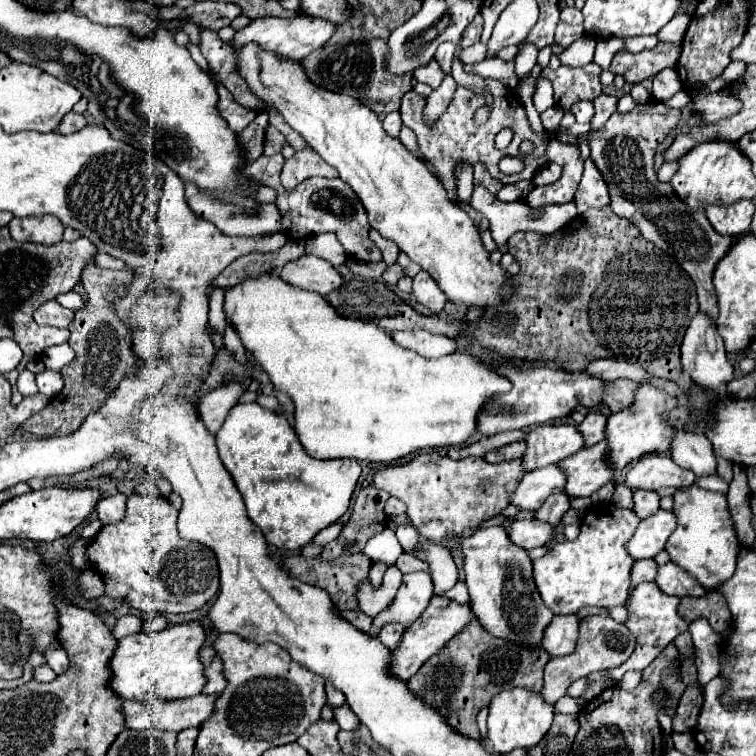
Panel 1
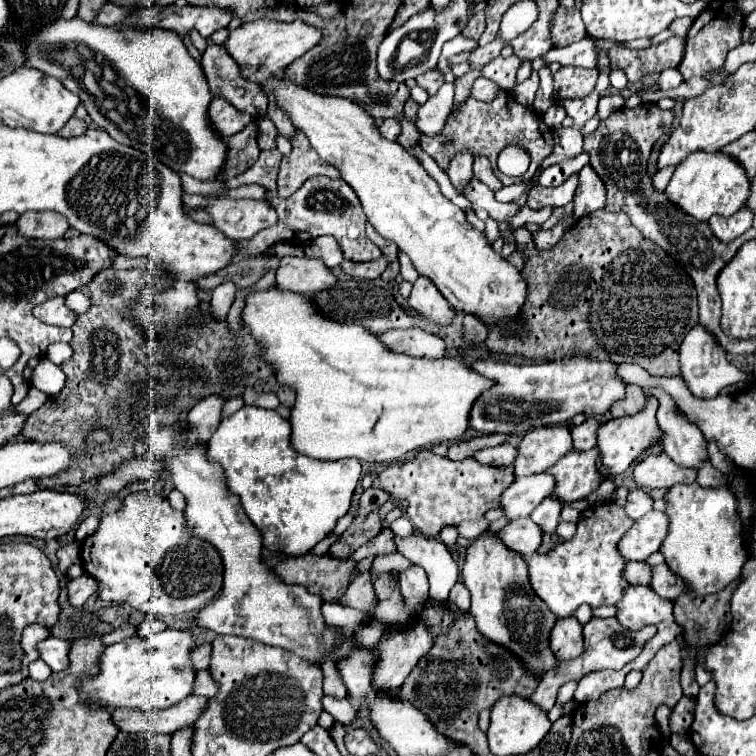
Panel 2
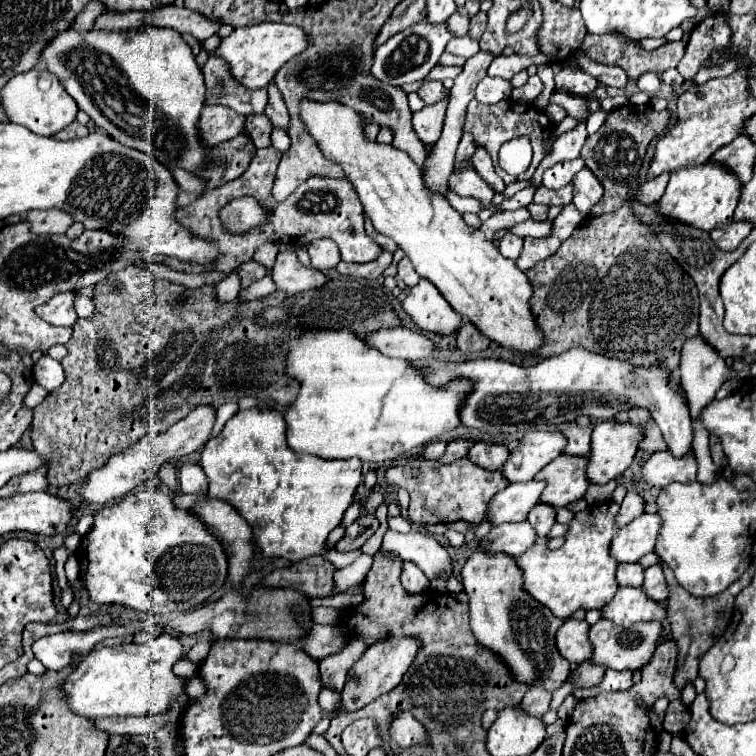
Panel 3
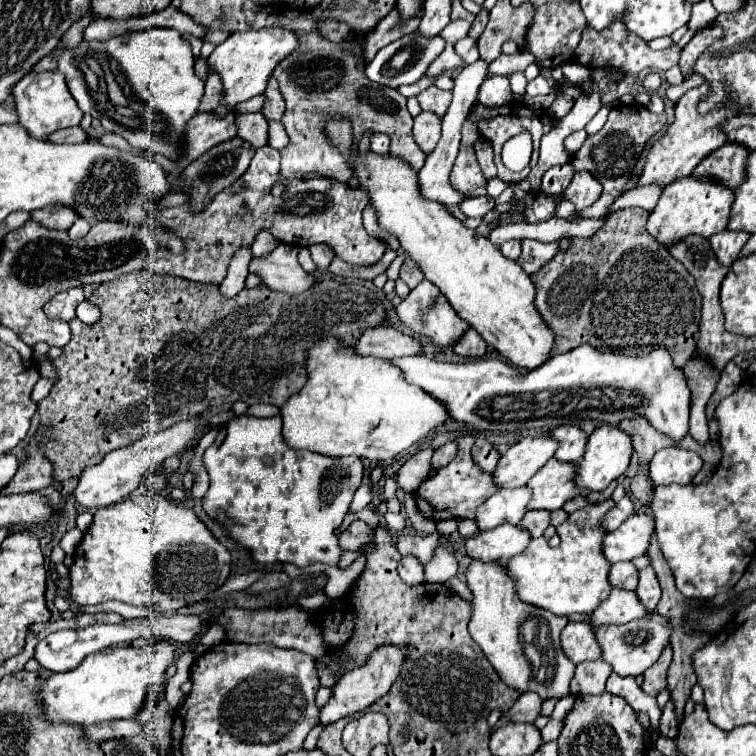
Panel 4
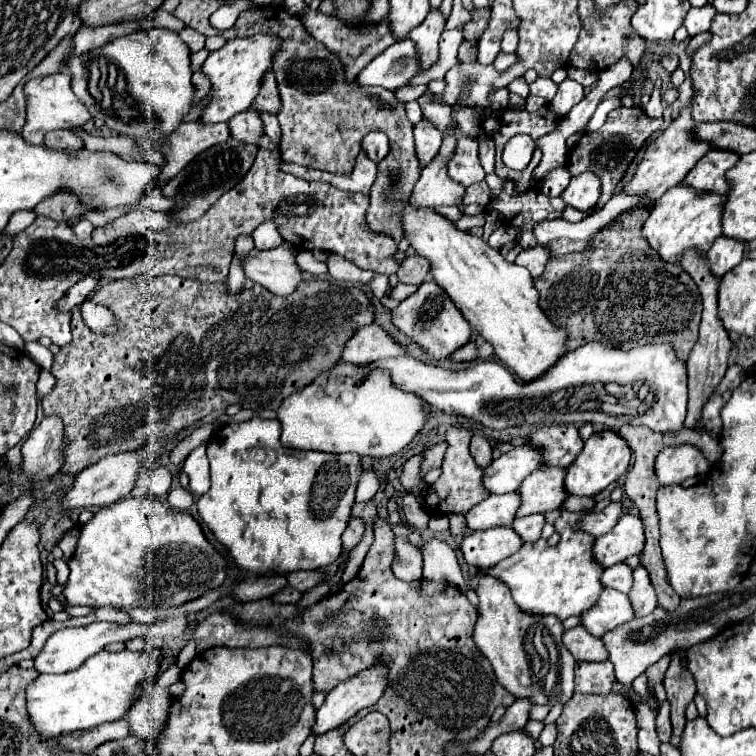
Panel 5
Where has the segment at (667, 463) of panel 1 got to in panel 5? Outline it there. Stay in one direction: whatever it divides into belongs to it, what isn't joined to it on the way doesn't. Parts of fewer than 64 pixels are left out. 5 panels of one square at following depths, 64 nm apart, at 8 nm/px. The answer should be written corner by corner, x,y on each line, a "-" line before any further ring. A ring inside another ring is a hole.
670,446
664,448
656,458
656,476
662,486
682,484
684,480
704,474
710,470
710,464
702,456
702,452
694,446

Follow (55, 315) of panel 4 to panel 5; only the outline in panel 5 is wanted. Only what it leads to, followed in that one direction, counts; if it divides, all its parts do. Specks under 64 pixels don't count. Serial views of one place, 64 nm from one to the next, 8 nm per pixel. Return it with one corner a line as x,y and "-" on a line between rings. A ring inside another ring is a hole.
90,276
84,278
84,280
80,280
80,282
76,282
76,284
68,290
68,296
64,296
64,300
60,300
60,308
64,308
64,310
70,314
72,308
74,308
74,306
80,306
96,286
98,286
98,280
94,280
94,278
90,278

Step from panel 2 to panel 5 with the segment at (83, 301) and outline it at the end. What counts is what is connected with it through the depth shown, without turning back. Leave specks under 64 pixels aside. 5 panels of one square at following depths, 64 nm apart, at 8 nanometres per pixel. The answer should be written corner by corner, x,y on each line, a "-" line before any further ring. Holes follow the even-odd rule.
86,300
86,302
80,306
80,312
82,312
84,324
86,324
88,328
92,328
94,332
98,332
98,334
114,332
114,316
112,316
112,312
110,312
108,308

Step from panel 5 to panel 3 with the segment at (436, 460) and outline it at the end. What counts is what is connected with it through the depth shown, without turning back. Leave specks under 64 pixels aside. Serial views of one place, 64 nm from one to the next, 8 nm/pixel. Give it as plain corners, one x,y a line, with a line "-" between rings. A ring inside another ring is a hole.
452,440
444,452
444,456
440,458
440,462
448,464
448,462
454,462
454,460
460,460
468,454
468,450
476,444
476,440

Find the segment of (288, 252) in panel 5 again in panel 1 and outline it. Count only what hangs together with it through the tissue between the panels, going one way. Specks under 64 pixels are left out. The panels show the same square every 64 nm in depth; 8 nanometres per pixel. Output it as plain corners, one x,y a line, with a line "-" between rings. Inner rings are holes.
302,256
296,262
288,262
280,276
290,282
292,286
304,288
304,290
314,290
320,294
328,294
334,292
336,288
340,288
340,284
344,284
342,274
326,260
316,258
316,256

